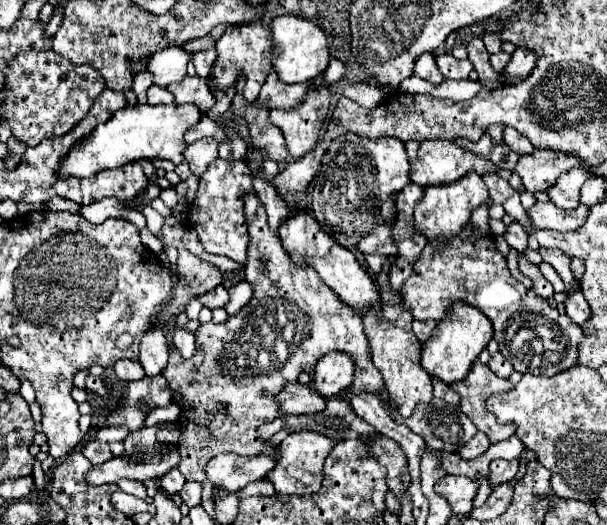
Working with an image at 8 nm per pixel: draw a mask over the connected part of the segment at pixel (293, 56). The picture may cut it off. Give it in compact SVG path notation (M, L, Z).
M277 16L271 20L271 32L273 32L273 68L277 70L279 78L287 84L295 82L309 82L323 74L329 66L329 44L327 36L321 30L319 24L313 20L301 18L301 16Z

